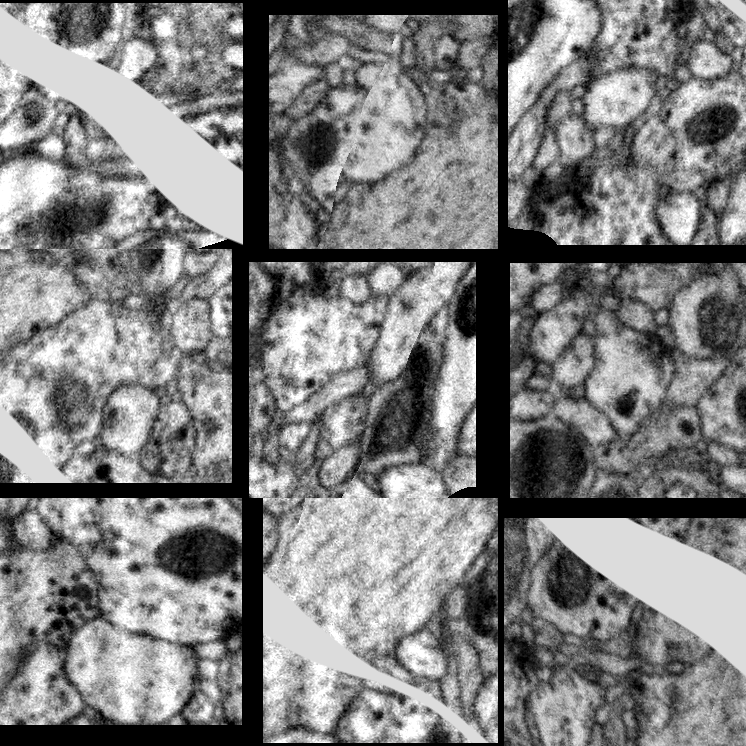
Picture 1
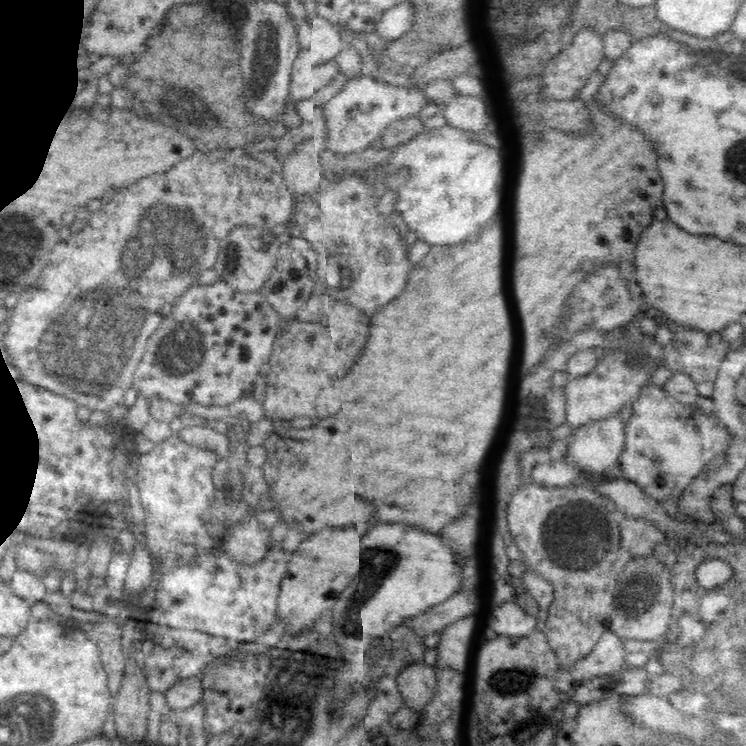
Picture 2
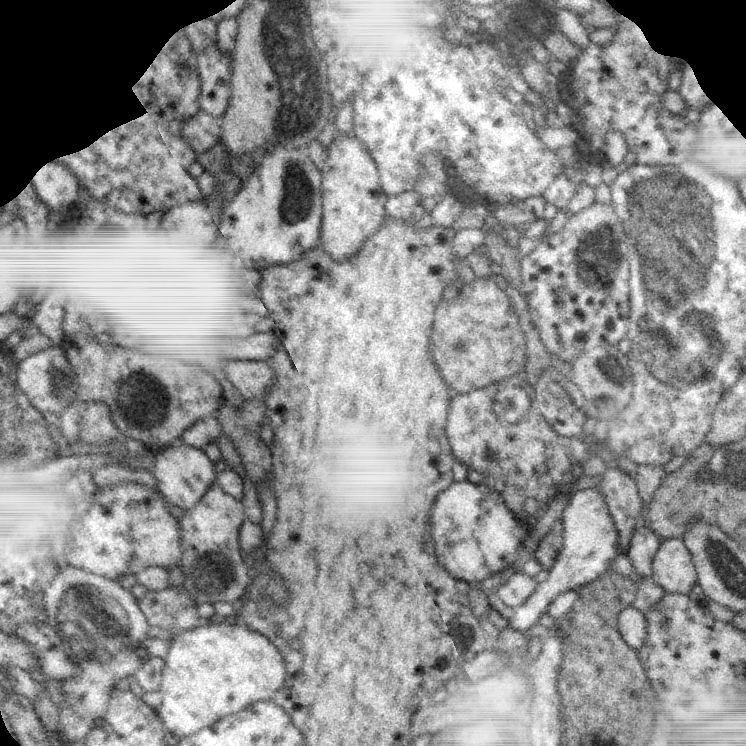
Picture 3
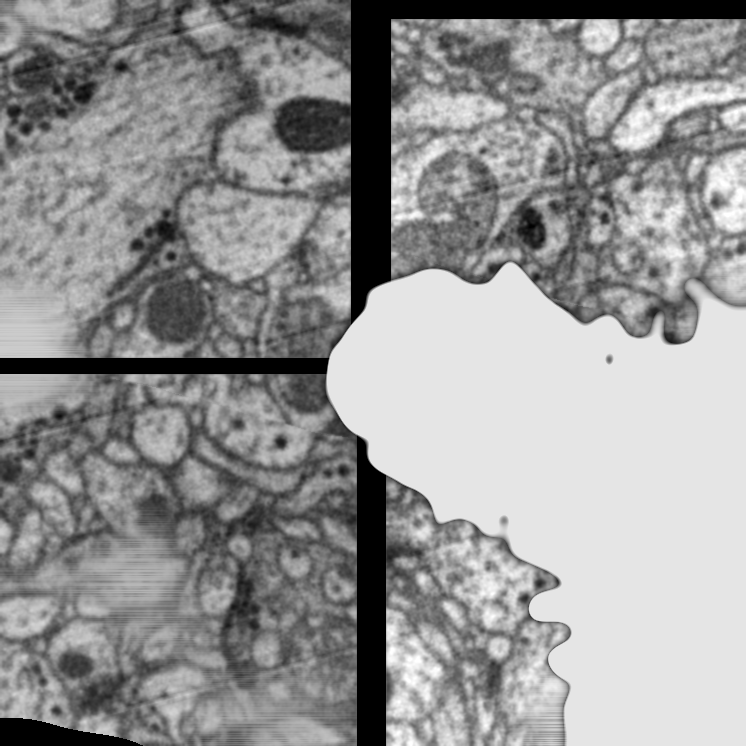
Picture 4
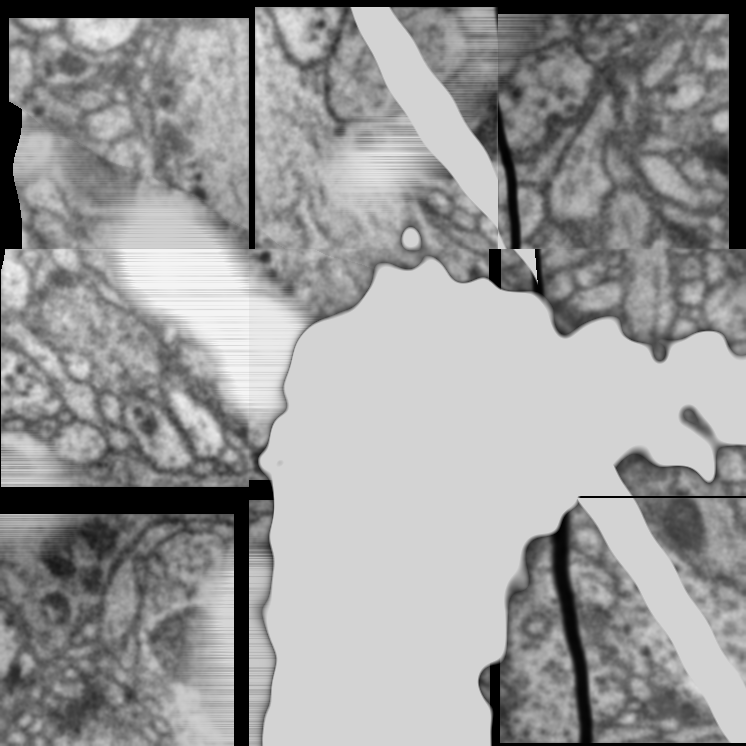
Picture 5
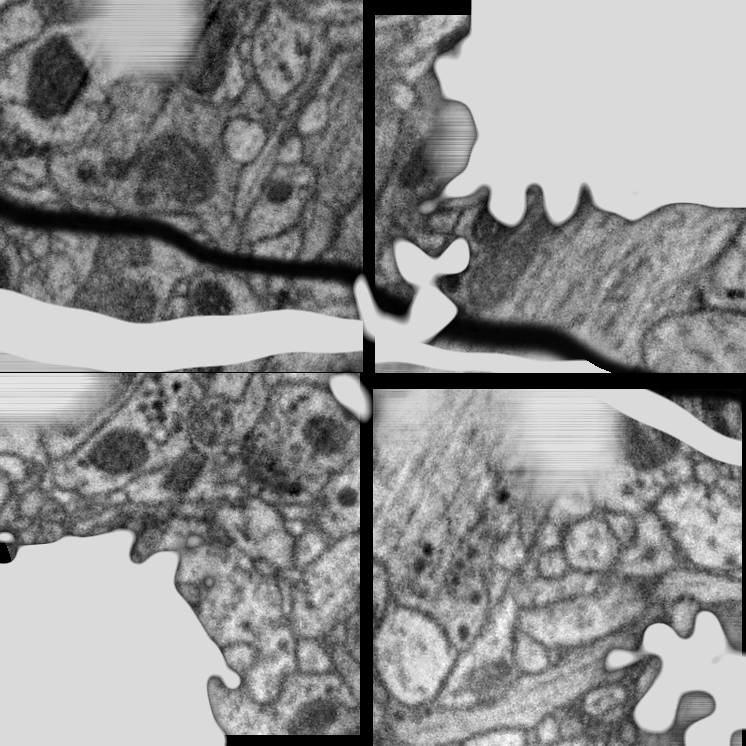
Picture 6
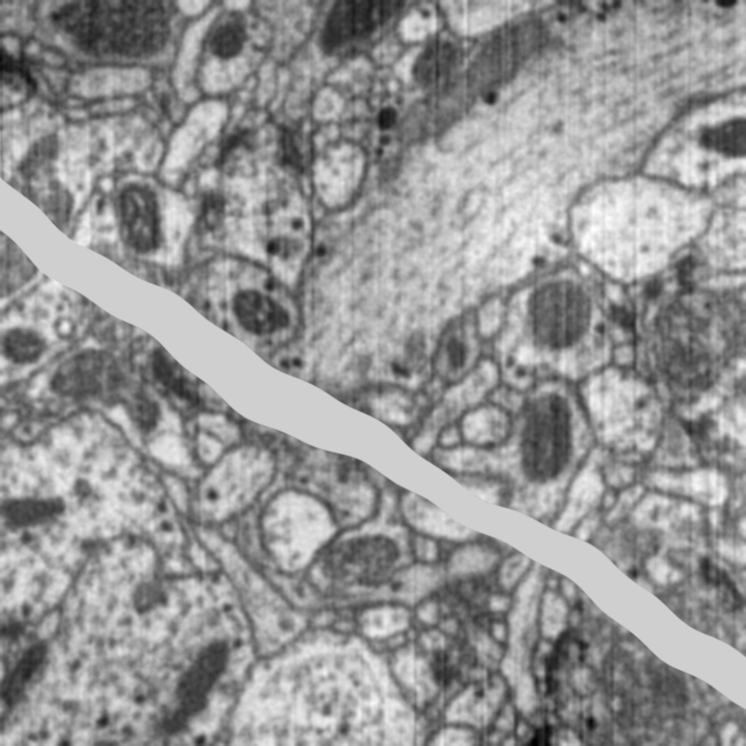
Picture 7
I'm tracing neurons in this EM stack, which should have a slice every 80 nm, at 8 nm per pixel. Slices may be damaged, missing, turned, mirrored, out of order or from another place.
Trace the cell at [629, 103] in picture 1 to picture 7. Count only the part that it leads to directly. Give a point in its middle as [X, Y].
[380, 623]

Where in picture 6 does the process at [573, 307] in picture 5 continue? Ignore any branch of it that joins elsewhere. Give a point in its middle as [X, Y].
[533, 659]

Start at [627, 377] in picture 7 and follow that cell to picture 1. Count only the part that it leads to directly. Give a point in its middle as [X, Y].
[633, 371]

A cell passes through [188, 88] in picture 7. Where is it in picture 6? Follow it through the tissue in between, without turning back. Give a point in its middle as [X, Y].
[256, 174]

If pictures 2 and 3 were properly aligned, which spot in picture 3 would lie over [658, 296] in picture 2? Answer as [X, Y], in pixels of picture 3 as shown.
[234, 631]

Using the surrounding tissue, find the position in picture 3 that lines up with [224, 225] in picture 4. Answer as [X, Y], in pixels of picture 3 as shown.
[232, 673]

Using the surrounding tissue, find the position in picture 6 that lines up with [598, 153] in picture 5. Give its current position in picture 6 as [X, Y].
[673, 601]

